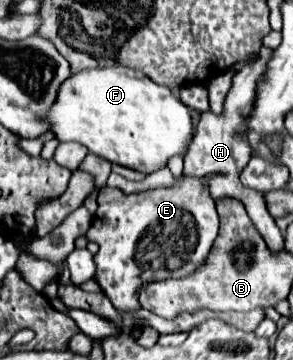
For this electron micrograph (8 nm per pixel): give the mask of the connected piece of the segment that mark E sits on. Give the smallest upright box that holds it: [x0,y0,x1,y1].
[86,176,218,312]

